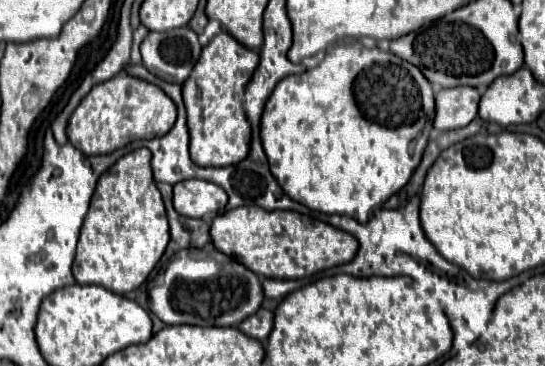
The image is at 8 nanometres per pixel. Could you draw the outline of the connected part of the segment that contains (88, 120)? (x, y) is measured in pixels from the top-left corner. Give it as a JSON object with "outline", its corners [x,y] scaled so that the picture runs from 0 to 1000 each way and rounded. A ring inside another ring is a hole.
{"outline":[[[218,205],[182,227],[127,325],[127,385],[160,423],[207,418],[240,385],[299,374],[325,331],[325,287],[288,232],[244,205]]]}

